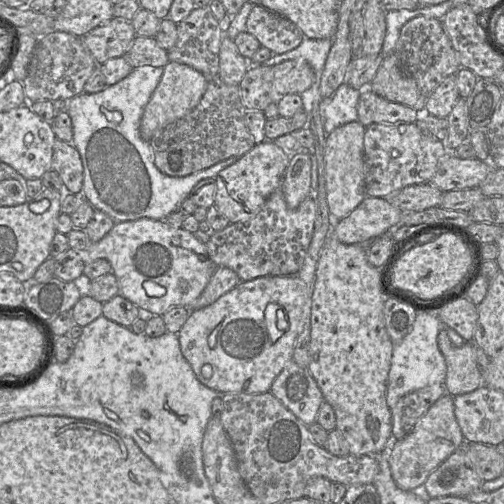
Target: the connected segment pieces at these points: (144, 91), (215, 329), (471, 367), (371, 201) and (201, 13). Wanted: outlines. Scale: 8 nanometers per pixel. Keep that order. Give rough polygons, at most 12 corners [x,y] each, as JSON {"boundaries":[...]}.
{"boundaries":[[[162,67],[69,99],[83,196],[115,223],[164,218],[232,156],[183,177],[140,122]],[[241,281],[178,332],[197,379],[260,394],[293,361],[306,285]],[[447,329],[437,342],[444,387],[455,397],[483,385],[472,341],[456,347]],[[365,197],[332,233],[366,244],[403,213],[386,197]],[[209,6],[177,23],[170,61],[218,76],[224,32]]]}

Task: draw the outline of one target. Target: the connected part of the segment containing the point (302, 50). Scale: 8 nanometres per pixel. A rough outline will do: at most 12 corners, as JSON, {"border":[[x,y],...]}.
{"border":[[304,37],[293,50],[274,54],[261,63],[274,66],[303,59],[319,81],[332,39]]}

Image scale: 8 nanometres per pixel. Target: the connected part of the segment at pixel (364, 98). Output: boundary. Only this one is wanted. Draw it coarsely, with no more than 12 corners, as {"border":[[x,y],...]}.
{"border":[[360,90],[358,121],[413,123],[423,112]]}

